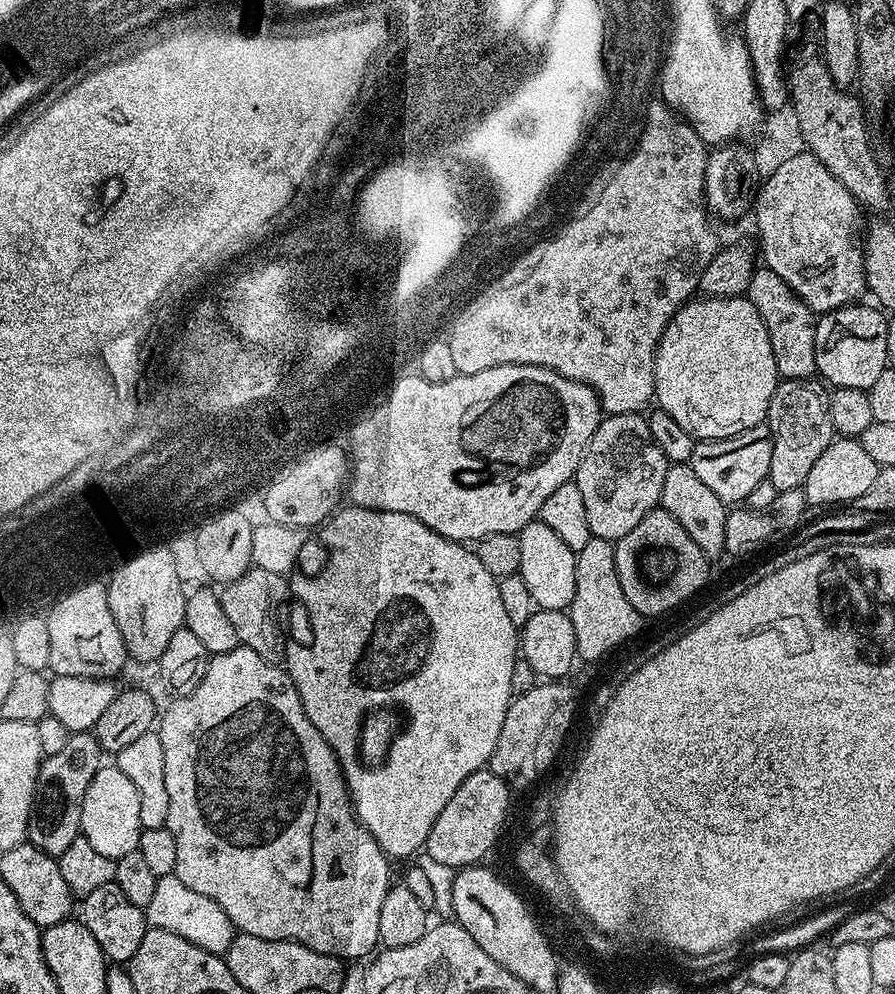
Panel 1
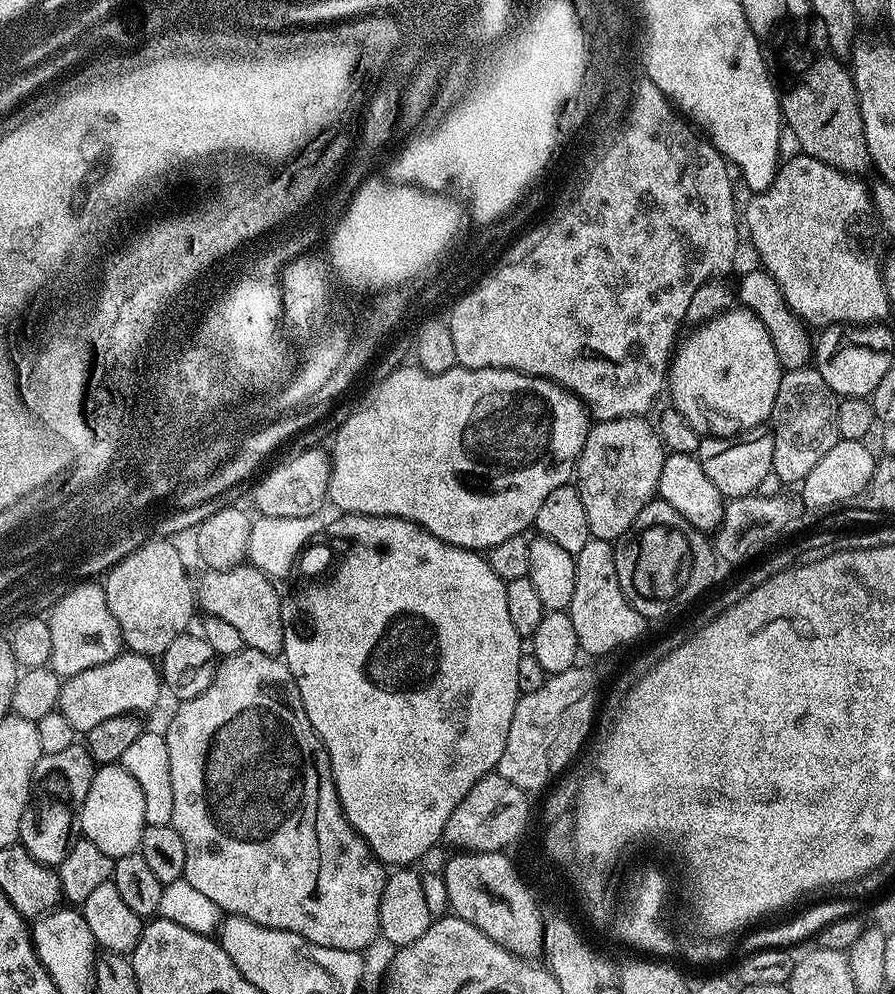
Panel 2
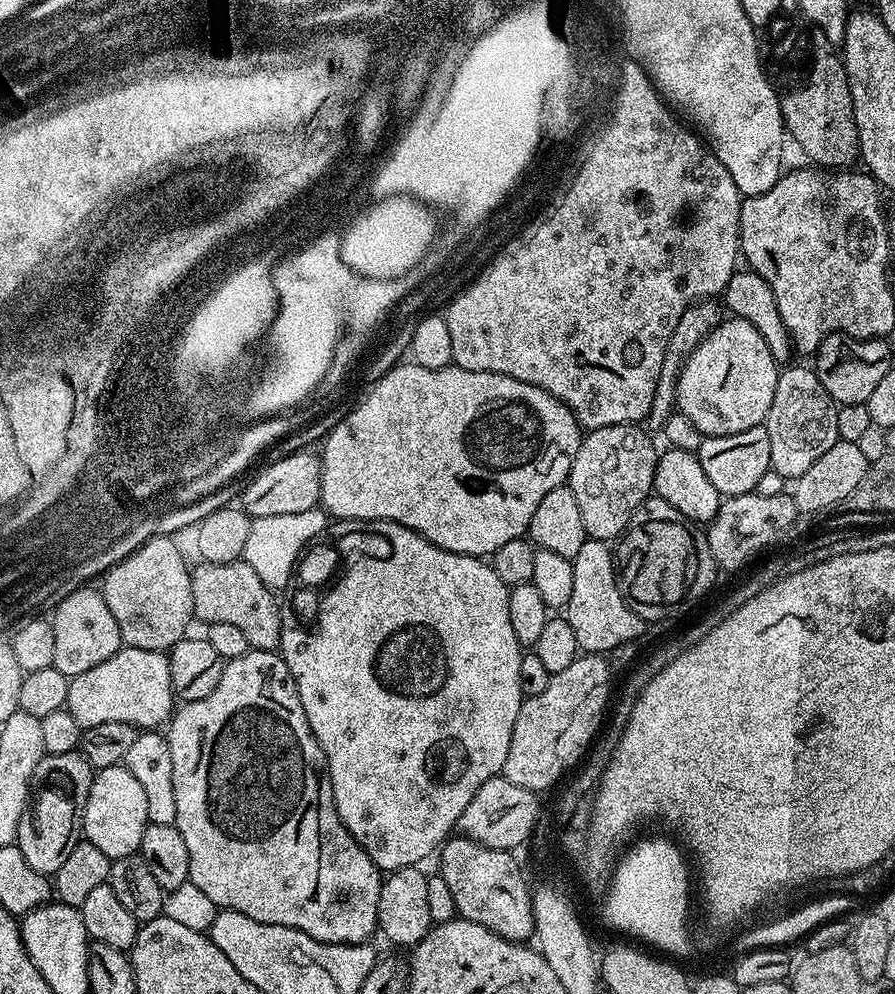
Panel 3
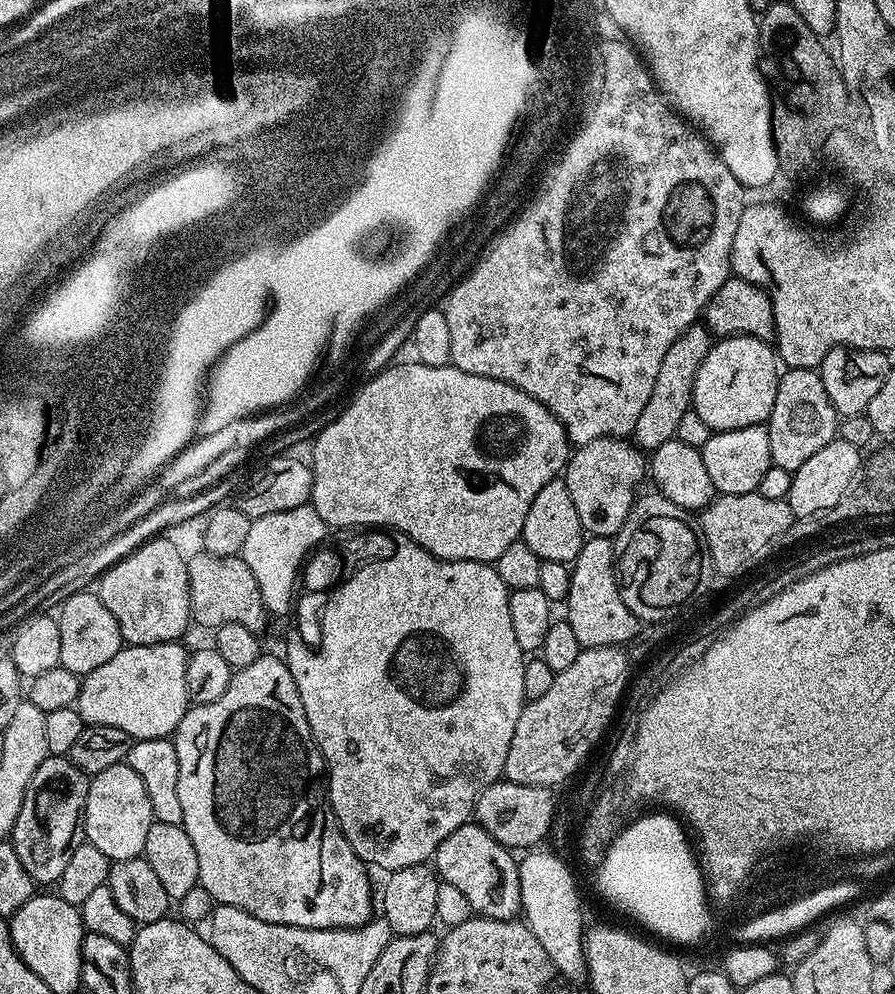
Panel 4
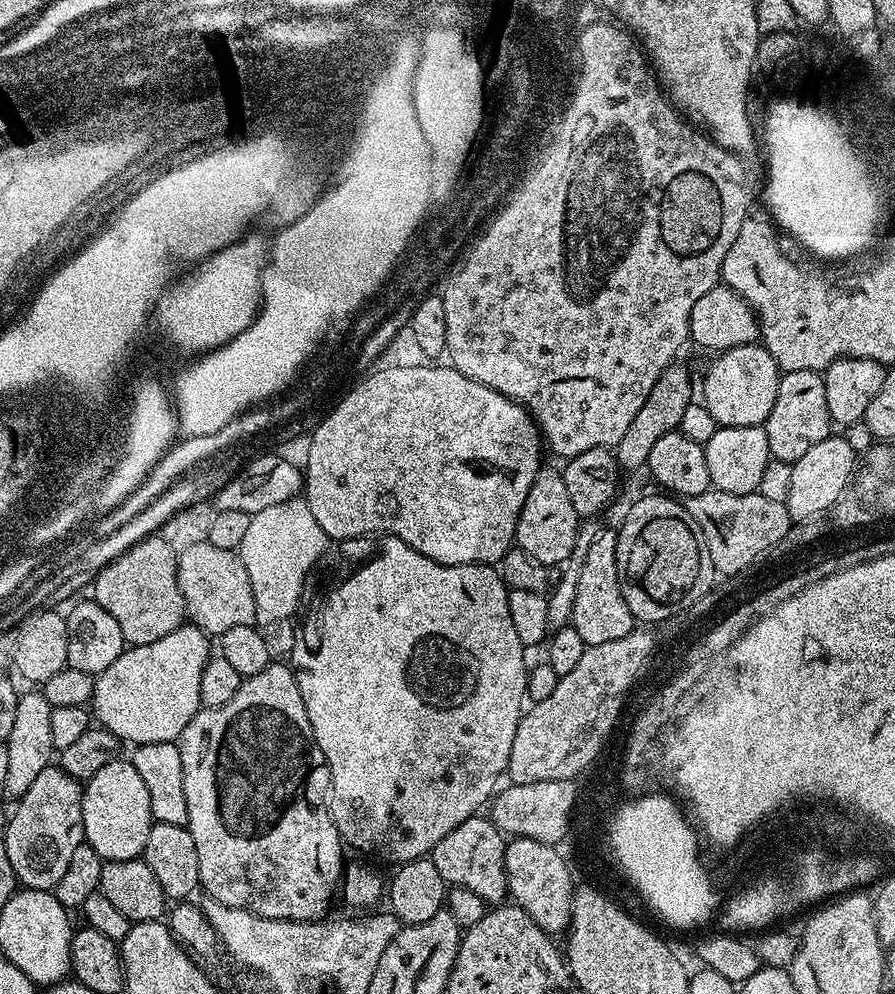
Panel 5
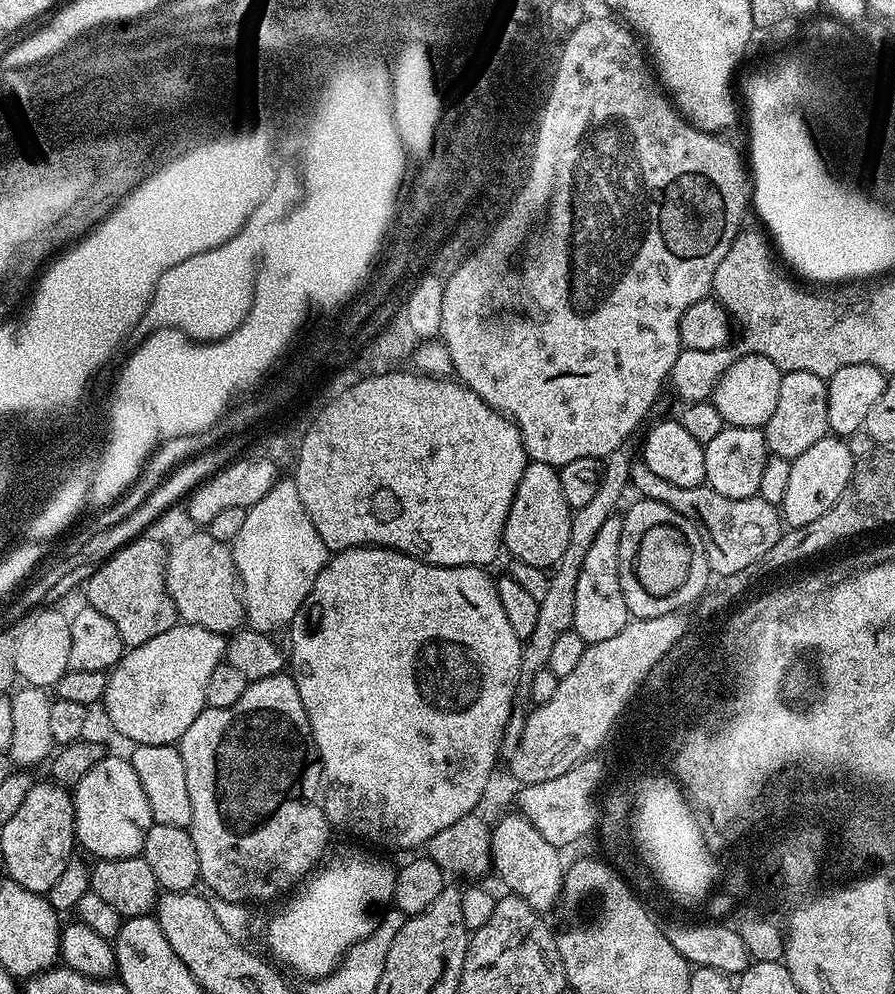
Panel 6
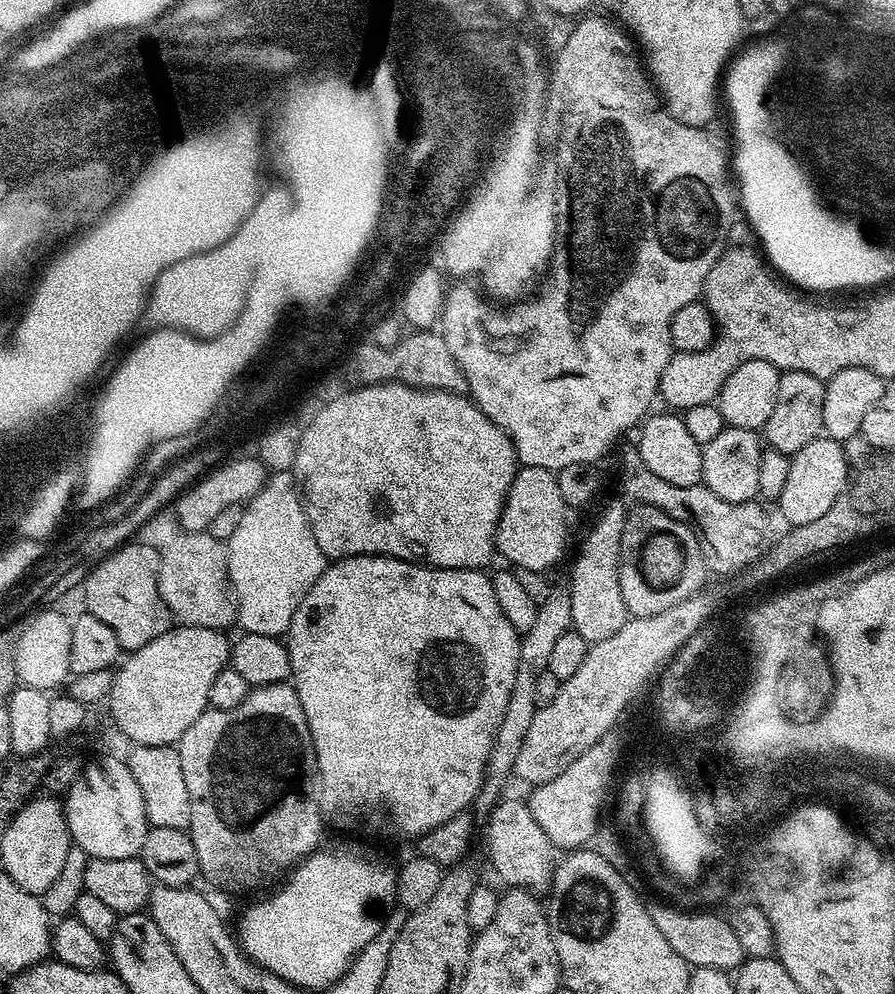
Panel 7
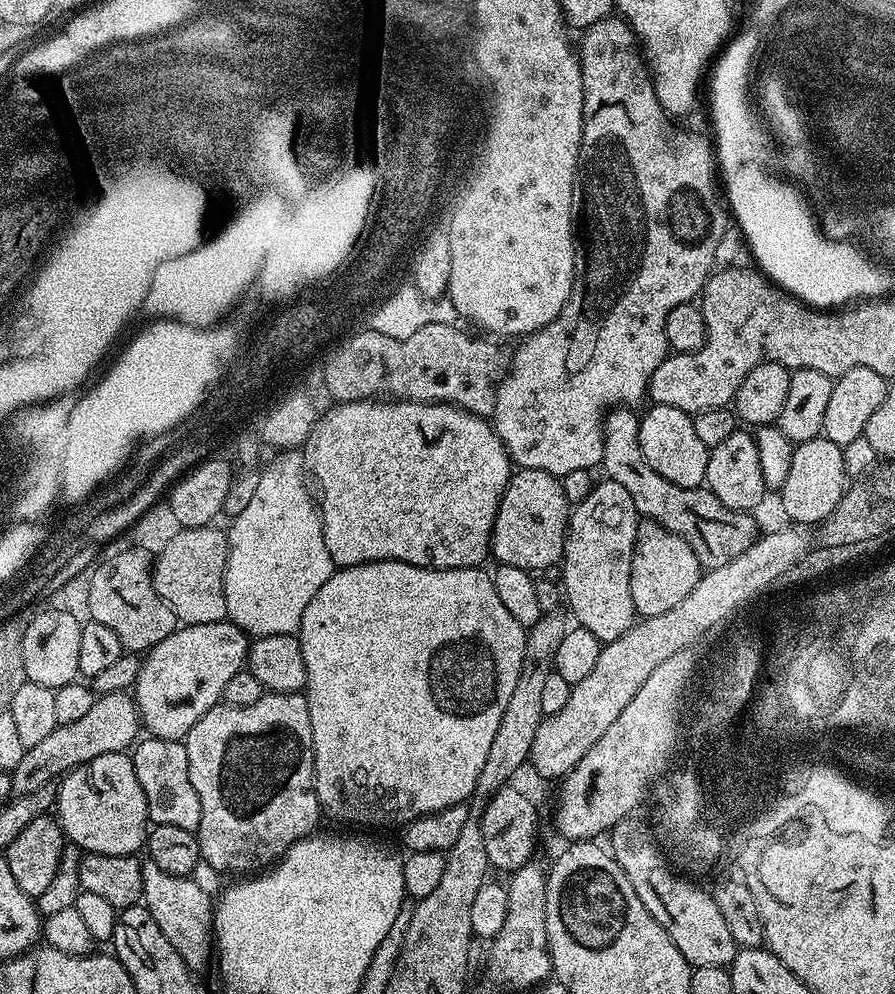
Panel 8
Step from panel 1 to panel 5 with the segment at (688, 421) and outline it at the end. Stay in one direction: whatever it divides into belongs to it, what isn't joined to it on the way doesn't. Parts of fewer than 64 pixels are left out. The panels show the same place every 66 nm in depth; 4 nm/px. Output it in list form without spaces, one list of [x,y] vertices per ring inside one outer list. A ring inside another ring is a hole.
[[[763,343],[743,344],[719,353],[713,360],[716,361],[704,376],[702,402],[714,422],[721,428],[763,425],[770,410],[774,410],[774,398],[778,398],[778,382],[782,375]]]

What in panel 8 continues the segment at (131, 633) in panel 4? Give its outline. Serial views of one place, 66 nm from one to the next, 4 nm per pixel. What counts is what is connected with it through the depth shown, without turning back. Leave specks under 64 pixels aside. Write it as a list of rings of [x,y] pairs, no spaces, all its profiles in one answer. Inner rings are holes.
[[[129,546],[122,547],[121,552],[113,554],[109,560],[101,559],[99,563],[91,569],[88,580],[88,612],[91,623],[101,624],[110,630],[114,630],[114,634],[118,637],[118,642],[124,647],[125,653],[128,654],[147,654],[154,646],[158,646],[158,642],[162,642],[162,638],[166,638],[178,627],[178,621],[174,610],[170,610],[170,606],[166,606],[166,602],[162,602],[162,598],[158,594],[158,590],[154,590],[154,582],[152,581],[153,557],[149,553],[140,548]]]

